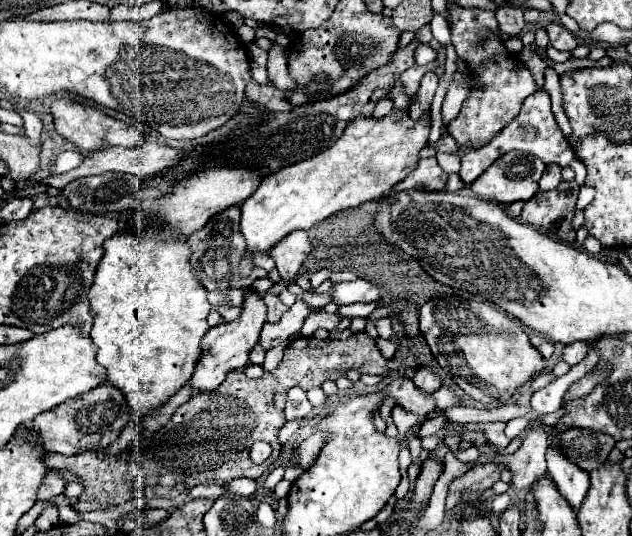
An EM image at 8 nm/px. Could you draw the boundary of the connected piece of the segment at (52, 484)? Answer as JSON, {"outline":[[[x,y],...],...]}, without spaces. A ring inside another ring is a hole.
{"outline":[[[50,471],[46,477],[44,477],[44,483],[40,483],[38,487],[38,501],[50,501],[52,497],[60,495],[66,487],[66,481],[62,479],[62,475],[58,471]]]}

